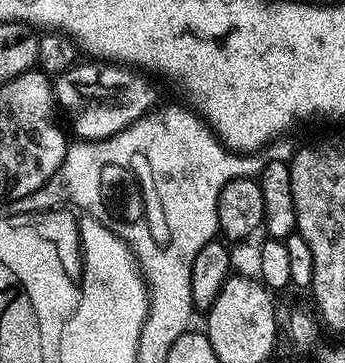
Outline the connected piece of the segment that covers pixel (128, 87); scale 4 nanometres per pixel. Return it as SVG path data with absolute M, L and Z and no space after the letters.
M115 62L77 63L54 80L56 103L68 115L72 128L81 141L109 140L119 132L125 132L138 120L153 111L156 92L149 77L132 66L121 66Z

